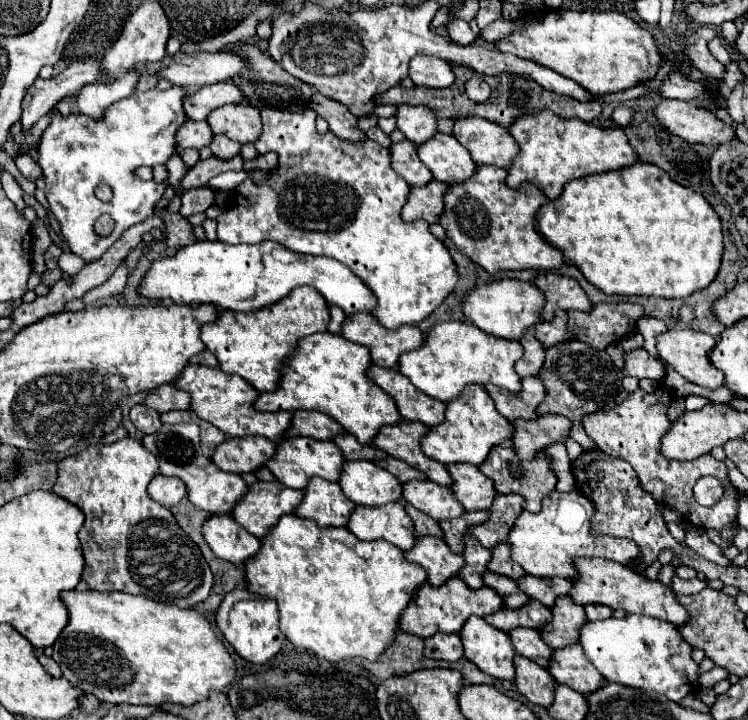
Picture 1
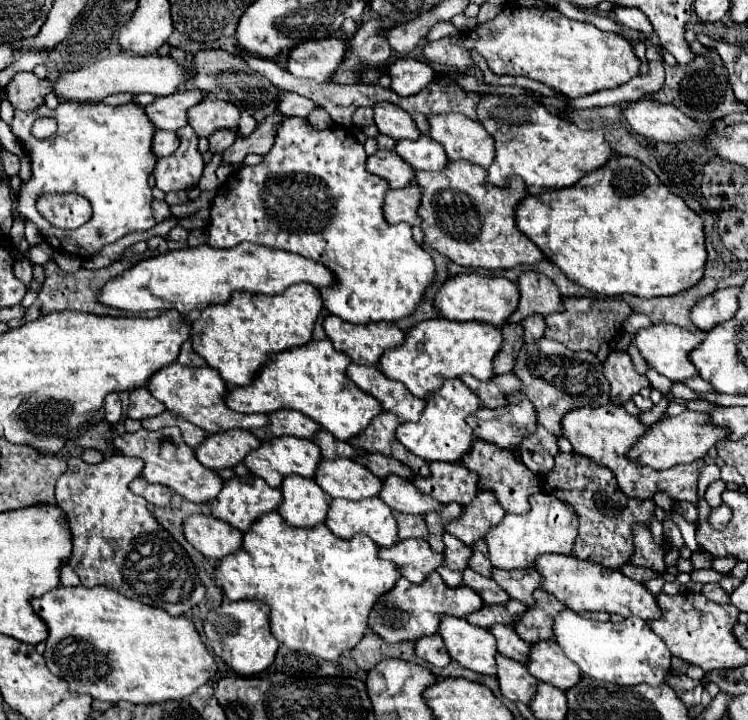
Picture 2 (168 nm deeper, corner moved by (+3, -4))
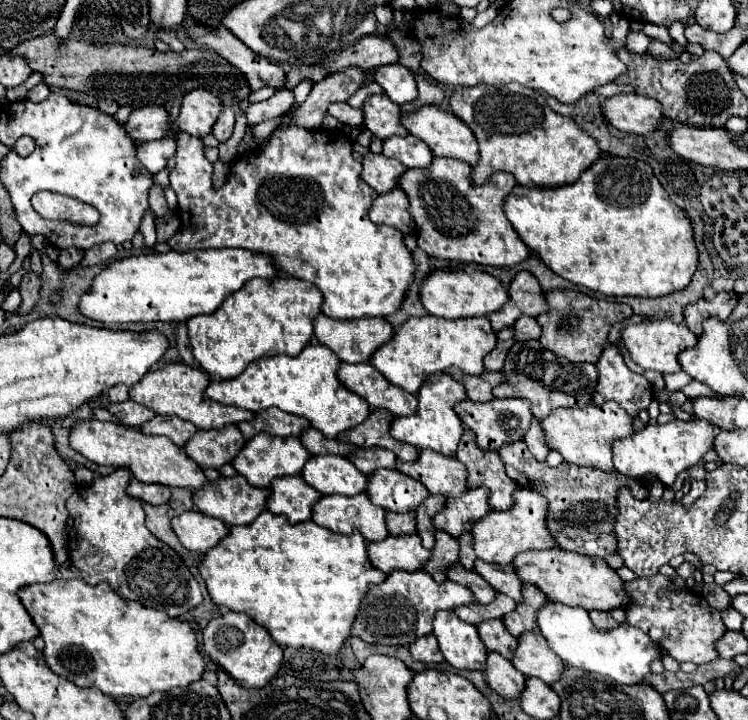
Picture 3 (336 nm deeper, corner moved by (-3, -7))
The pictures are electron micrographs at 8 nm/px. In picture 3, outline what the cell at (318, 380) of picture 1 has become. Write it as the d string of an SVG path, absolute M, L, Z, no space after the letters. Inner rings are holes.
M307 346L299 356L271 356L251 362L243 374L233 380L211 382L205 396L227 406L237 406L249 412L259 412L277 406L289 414L303 416L313 428L321 430L325 438L333 440L341 432L355 428L369 416L369 404L361 396L343 388L337 378L341 360L327 346Z

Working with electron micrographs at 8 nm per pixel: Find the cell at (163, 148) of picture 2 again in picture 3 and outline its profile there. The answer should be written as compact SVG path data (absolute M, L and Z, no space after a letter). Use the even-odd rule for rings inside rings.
M167 136L155 142L143 142L141 146L137 146L137 158L151 174L157 174L159 170L165 168L167 160L175 156L175 150L177 150L175 138Z

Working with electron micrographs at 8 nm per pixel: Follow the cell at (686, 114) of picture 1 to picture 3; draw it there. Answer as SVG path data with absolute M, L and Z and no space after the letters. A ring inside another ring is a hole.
M617 94L603 102L603 116L621 132L653 134L661 128L663 106L639 94Z

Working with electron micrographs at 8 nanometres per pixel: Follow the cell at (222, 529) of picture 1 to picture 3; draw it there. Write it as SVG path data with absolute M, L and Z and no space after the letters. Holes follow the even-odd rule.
M193 510L183 512L181 516L175 516L171 524L181 544L187 550L199 552L199 554L205 554L207 550L215 548L215 544L219 544L229 534L227 524Z

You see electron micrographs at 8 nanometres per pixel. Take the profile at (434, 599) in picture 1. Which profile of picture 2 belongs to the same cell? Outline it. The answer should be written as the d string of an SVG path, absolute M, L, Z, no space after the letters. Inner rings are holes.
M439 573L429 575L423 583L411 583L401 577L401 579L397 579L397 583L393 585L391 591L383 593L377 599L373 611L369 613L369 629L387 643L417 641L417 637L437 633L441 615L465 617L481 607L483 607L483 601L481 601L481 597L477 597L477 593L473 593L473 589L469 589L469 587L451 589L451 587L443 585Z

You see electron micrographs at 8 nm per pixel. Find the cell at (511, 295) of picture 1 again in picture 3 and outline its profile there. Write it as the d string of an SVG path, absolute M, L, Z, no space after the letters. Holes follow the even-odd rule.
M467 266L461 270L441 268L421 284L421 302L425 310L439 318L455 320L455 318L471 318L471 316L489 316L491 312L499 312L499 308L503 308L507 300L509 300L509 292L501 284L501 280L475 266Z

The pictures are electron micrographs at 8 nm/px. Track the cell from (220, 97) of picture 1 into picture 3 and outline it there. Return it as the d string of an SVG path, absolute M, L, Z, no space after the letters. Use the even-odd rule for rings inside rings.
M141 106L131 112L129 120L125 122L125 128L137 144L159 140L167 136L167 128L169 128L167 108L165 106Z

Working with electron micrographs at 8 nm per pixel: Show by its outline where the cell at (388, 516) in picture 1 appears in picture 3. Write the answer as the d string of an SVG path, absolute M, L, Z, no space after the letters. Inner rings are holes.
M367 494L357 496L323 496L313 510L313 522L333 530L337 534L353 534L357 528L369 542L379 542L387 538L385 510L371 504Z

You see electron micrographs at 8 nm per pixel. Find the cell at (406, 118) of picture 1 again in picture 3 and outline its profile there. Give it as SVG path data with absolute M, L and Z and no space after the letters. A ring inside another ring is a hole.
M385 94L369 96L363 104L365 112L365 128L371 130L377 138L391 136L407 136L409 132L401 124L401 110L395 102L391 102Z

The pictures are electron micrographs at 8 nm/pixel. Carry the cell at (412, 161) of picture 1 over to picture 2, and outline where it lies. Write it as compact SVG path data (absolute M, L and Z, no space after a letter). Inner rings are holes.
M377 151L367 157L367 169L369 173L385 179L391 189L403 189L413 181L413 169L409 169L409 165L405 165L405 161L401 161L393 151Z

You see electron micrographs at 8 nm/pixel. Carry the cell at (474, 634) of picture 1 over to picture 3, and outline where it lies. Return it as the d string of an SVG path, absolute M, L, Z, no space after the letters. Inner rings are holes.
M437 612L435 620L433 620L433 634L437 636L437 642L439 642L439 648L445 656L445 660L453 666L453 668L459 668L459 670L483 670L485 664L487 664L487 648L481 644L481 636L477 632L475 626L459 620L459 616L455 616L453 612Z

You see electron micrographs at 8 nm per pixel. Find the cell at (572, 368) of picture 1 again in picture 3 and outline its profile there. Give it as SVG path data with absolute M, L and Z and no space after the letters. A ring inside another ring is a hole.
M537 340L515 342L505 360L505 382L495 388L495 398L527 398L531 402L531 412L537 420L547 418L555 408L569 406L581 408L593 404L593 392L597 384L595 364L575 364L555 356L551 350L543 348Z

